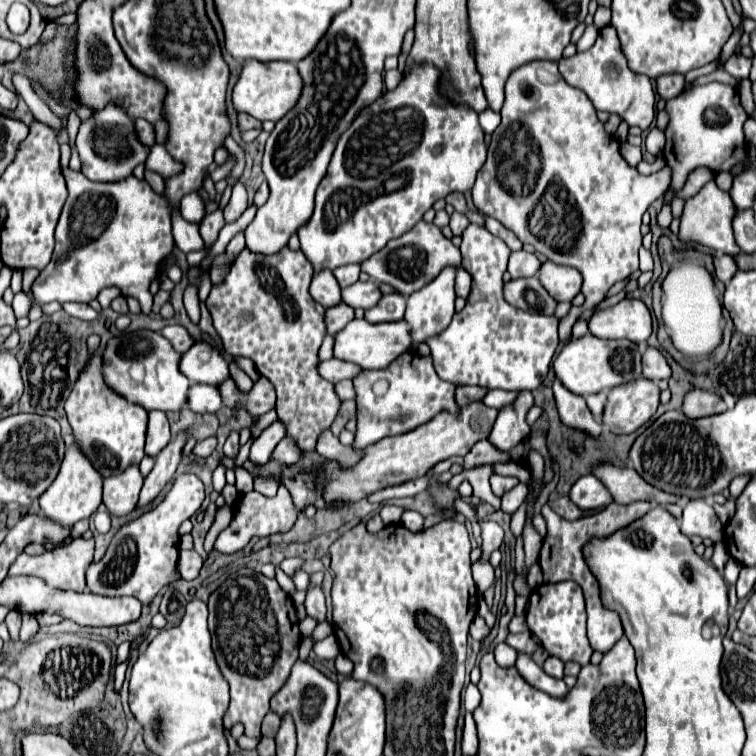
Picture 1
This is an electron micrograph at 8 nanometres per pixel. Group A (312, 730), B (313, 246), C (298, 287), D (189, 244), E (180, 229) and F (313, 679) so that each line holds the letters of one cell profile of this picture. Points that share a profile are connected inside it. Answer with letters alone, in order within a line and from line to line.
A F
B
C
D E

